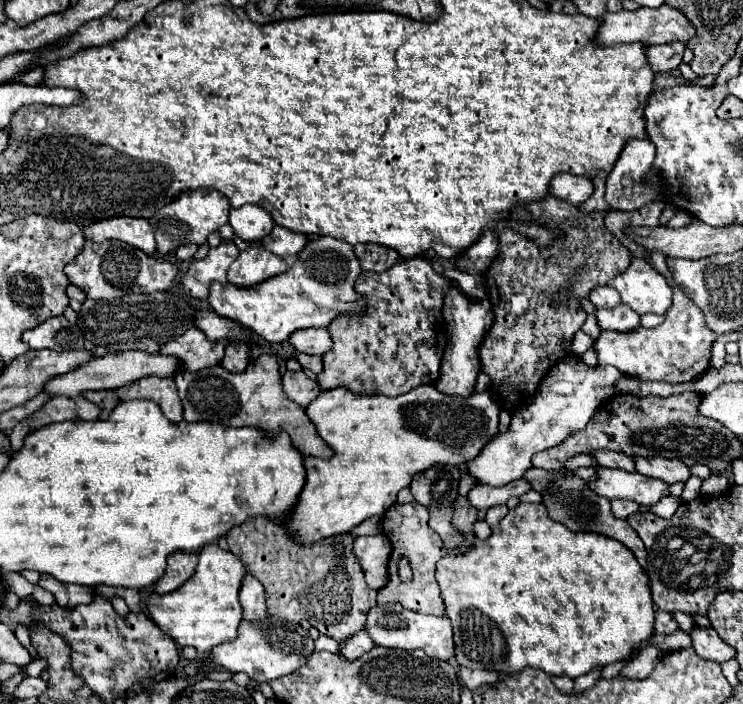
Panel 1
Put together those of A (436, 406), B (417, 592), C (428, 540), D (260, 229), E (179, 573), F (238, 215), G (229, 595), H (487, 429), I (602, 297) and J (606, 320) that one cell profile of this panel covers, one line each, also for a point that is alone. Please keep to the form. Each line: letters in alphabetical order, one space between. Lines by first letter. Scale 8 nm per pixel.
A H
B C
D F
E
G
I
J

